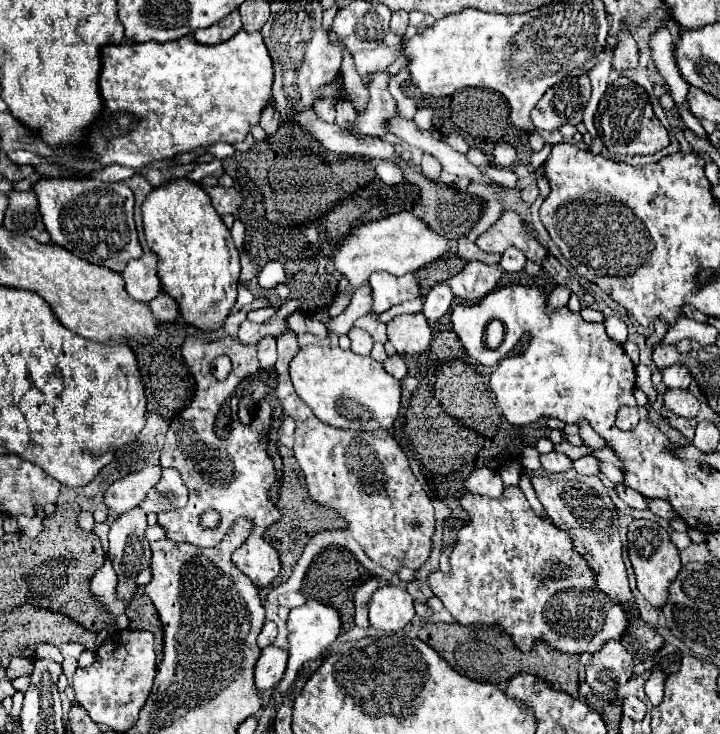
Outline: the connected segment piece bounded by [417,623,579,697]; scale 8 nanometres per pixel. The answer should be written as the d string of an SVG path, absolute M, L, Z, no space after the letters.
M425 623L419 629L419 639L425 641L429 647L433 647L445 661L459 673L473 681L483 683L495 683L503 687L513 675L519 673L531 673L535 677L541 677L543 681L551 683L553 689L565 691L571 697L577 697L579 677L577 677L577 661L579 655L569 655L551 649L547 643L537 641L537 645L529 653L521 653L513 639L501 629L501 627L485 627L485 625L459 625L459 623Z

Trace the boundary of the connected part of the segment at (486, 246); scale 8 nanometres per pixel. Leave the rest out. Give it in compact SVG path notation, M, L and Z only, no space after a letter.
M505 211L503 217L477 239L477 245L485 253L501 253L507 247L517 247L537 265L543 265L547 259L547 249L527 233L523 219L515 211Z

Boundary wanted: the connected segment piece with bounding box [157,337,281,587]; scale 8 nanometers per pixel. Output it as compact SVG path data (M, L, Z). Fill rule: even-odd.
M189 337L189 339L185 339L181 351L183 351L183 359L185 359L185 363L189 367L189 373L195 379L195 393L189 399L189 407L183 407L171 419L171 425L169 425L169 431L167 431L167 439L165 439L165 445L161 449L161 467L173 467L173 469L177 469L181 473L185 485L189 485L189 503L183 509L175 511L173 515L159 513L157 515L157 523L165 529L165 535L171 541L175 541L175 543L191 543L191 545L197 545L197 547L215 547L217 543L221 543L227 527L235 519L239 519L239 517L251 517L255 521L255 529L251 531L249 539L231 555L231 559L239 567L239 571L245 573L253 581L255 587L267 587L281 573L279 553L263 537L263 533L269 529L269 525L277 523L279 517L281 517L281 511L275 505L271 505L271 501L267 497L267 491L269 491L269 487L275 481L273 461L271 461L271 457L265 451L267 449L267 433L269 433L269 427L271 427L271 413L267 413L263 417L263 421L251 421L249 425L243 425L239 421L239 417L237 417L239 395L235 393L237 385L243 379L247 379L247 377L251 377L251 375L255 375L259 371L257 345L243 345L239 339L233 339L233 337L223 337L223 339L211 341L211 343L203 341L201 337ZM219 355L227 355L232 363L232 371L225 381L217 381L211 375L211 363ZM207 509L215 509L221 515L219 527L205 529L201 525L201 515Z

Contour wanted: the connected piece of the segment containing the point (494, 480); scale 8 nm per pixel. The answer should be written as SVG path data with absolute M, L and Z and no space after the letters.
M481 467L477 469L475 473L469 475L467 479L467 491L471 493L477 493L477 495L487 495L487 497L499 497L503 493L503 481L501 481L501 475L487 469L487 467Z

